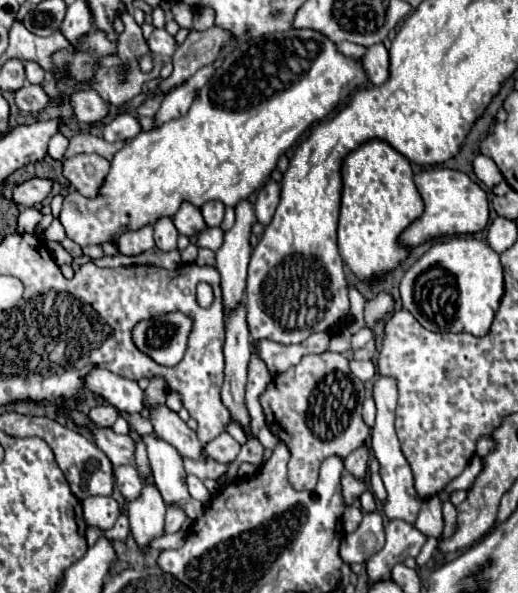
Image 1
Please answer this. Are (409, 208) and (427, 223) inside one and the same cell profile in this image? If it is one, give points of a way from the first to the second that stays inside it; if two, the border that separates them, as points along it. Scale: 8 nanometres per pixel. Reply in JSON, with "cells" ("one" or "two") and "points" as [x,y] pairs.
{"cells":"two","points":[[410,250],[399,243],[399,235],[413,221],[421,217],[424,209],[421,194],[413,181],[414,175]]}

